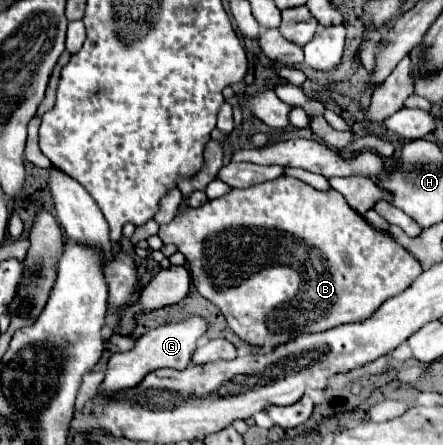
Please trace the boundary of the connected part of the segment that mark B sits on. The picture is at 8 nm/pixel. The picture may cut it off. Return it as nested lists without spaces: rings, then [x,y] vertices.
[[[278,177],[274,181],[266,181],[266,183],[248,187],[248,189],[230,189],[226,195],[222,195],[214,201],[206,201],[204,205],[200,205],[196,209],[186,209],[184,213],[178,213],[170,223],[160,225],[158,237],[164,243],[174,243],[178,247],[178,251],[186,257],[186,263],[188,263],[196,291],[204,299],[216,303],[222,309],[232,331],[242,341],[246,341],[250,345],[258,345],[258,347],[264,347],[264,345],[276,347],[278,343],[284,343],[286,339],[294,339],[300,333],[326,331],[326,329],[336,327],[336,325],[368,319],[386,299],[402,293],[422,273],[420,263],[402,245],[398,245],[392,239],[392,235],[382,233],[382,231],[374,231],[366,223],[366,219],[360,213],[356,213],[338,191],[332,191],[332,189],[330,191],[318,191],[312,185],[308,185],[300,179],[294,179],[294,177]]]

